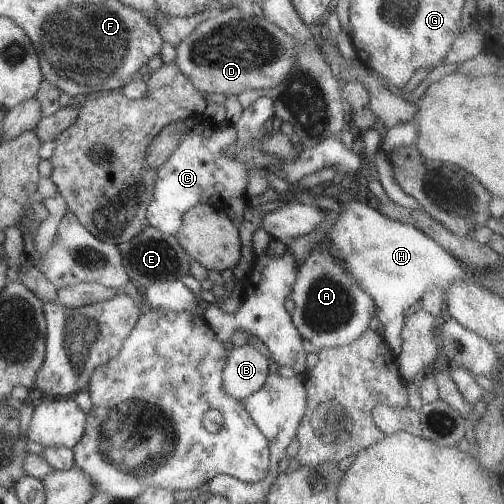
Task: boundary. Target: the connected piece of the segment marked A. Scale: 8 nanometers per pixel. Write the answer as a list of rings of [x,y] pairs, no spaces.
[[[327,242],[310,249],[297,270],[289,298],[294,304],[290,319],[295,330],[317,350],[339,348],[353,342],[375,316],[373,300],[355,284],[343,263],[335,260]]]

